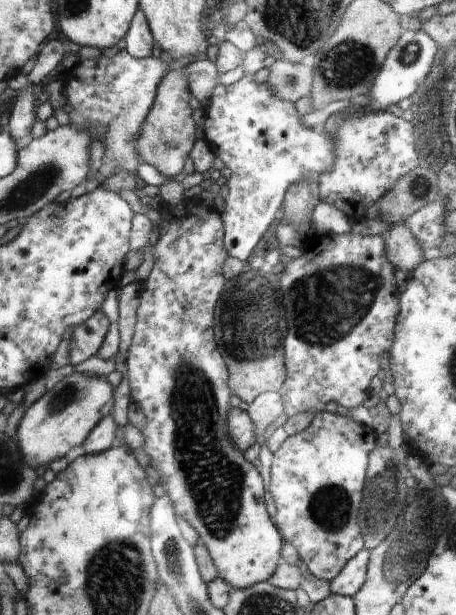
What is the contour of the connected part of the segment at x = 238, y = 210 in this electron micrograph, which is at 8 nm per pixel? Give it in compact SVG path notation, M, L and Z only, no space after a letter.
M249 73L237 83L231 86L218 84L209 99L208 106L202 111L205 115L205 140L213 149L212 153L225 165L228 193L225 197L223 213L223 247L229 257L247 262L247 257L257 247L259 239L265 235L269 225L275 219L275 213L281 209L285 191L289 191L289 185L302 184L303 181L315 181L320 183L323 176L331 172L336 164L338 153L336 152L335 137L327 131L325 124L320 126L303 127L299 121L296 107L289 101L283 101L273 95L273 89L266 83L259 83L255 79L256 73Z

